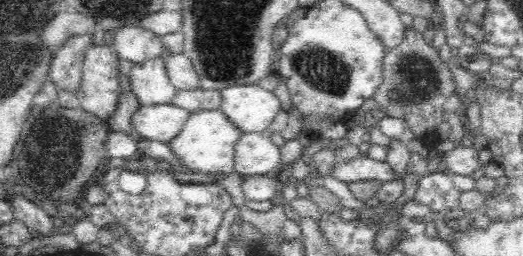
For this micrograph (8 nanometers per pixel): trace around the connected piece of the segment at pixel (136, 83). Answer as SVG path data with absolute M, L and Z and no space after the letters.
M161 55L138 61L128 76L142 106L170 104L176 95L177 89L170 83L165 59Z

